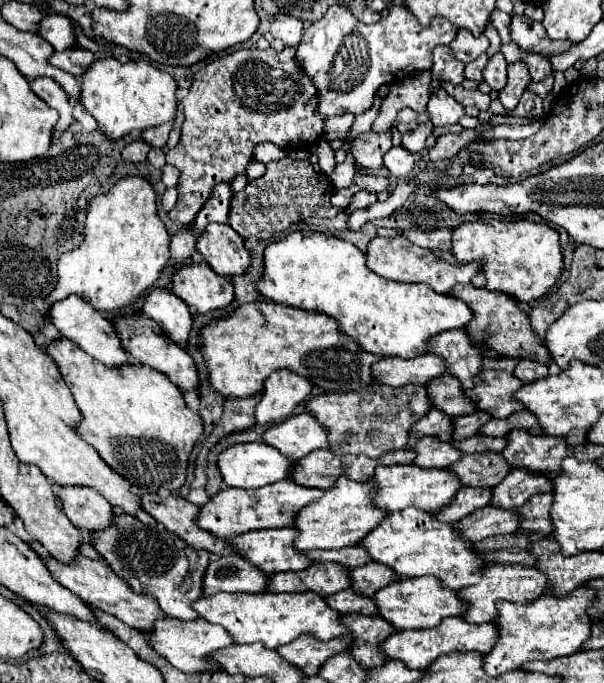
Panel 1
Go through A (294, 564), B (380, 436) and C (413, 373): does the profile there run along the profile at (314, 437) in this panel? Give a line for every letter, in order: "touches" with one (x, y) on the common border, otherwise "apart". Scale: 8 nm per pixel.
A: apart
B: touches (321, 424)
C: apart

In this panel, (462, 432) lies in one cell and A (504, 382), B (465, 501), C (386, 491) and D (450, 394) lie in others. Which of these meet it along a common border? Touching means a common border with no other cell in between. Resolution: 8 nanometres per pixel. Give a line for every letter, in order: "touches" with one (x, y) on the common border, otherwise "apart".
A: touches (484, 410)
B: apart
C: apart
D: touches (466, 414)

